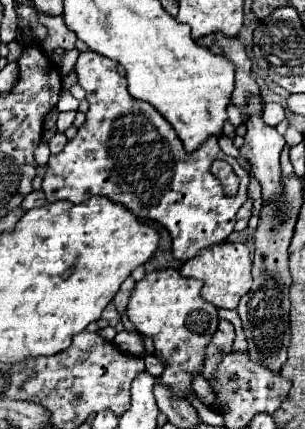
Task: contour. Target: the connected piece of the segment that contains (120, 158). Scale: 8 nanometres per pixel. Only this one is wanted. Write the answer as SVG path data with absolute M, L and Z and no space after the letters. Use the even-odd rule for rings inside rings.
M82 51L78 55L74 71L76 71L76 75L80 75L78 83L86 91L90 111L86 113L86 123L78 129L76 137L70 139L58 155L50 155L42 191L46 193L48 203L62 201L62 199L72 201L72 203L84 203L86 199L90 199L94 195L108 197L110 201L124 205L138 219L150 219L150 221L164 225L172 235L174 259L186 261L186 259L194 257L200 249L222 243L234 231L234 223L236 223L234 217L236 217L238 209L242 207L242 203L248 199L246 189L248 189L250 175L234 157L228 157L222 153L222 149L218 147L218 139L208 139L198 151L188 155L184 151L182 141L178 139L176 131L170 127L170 123L166 123L166 119L158 111L154 111L154 107L150 107L150 103L138 101L128 93L126 77L118 73L116 65L118 63L114 63L112 59L106 59L94 51ZM216 159L228 161L240 179L240 187L234 197L226 195L222 183L210 173L210 165Z

